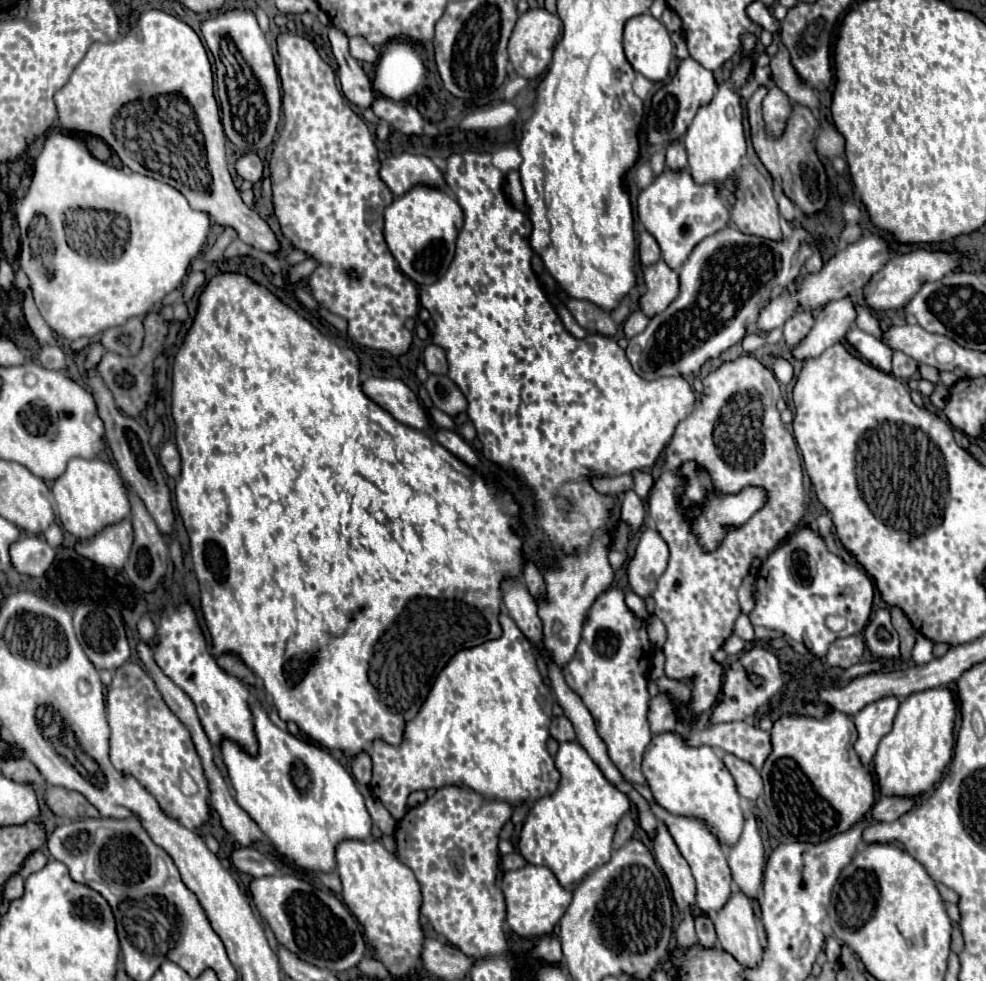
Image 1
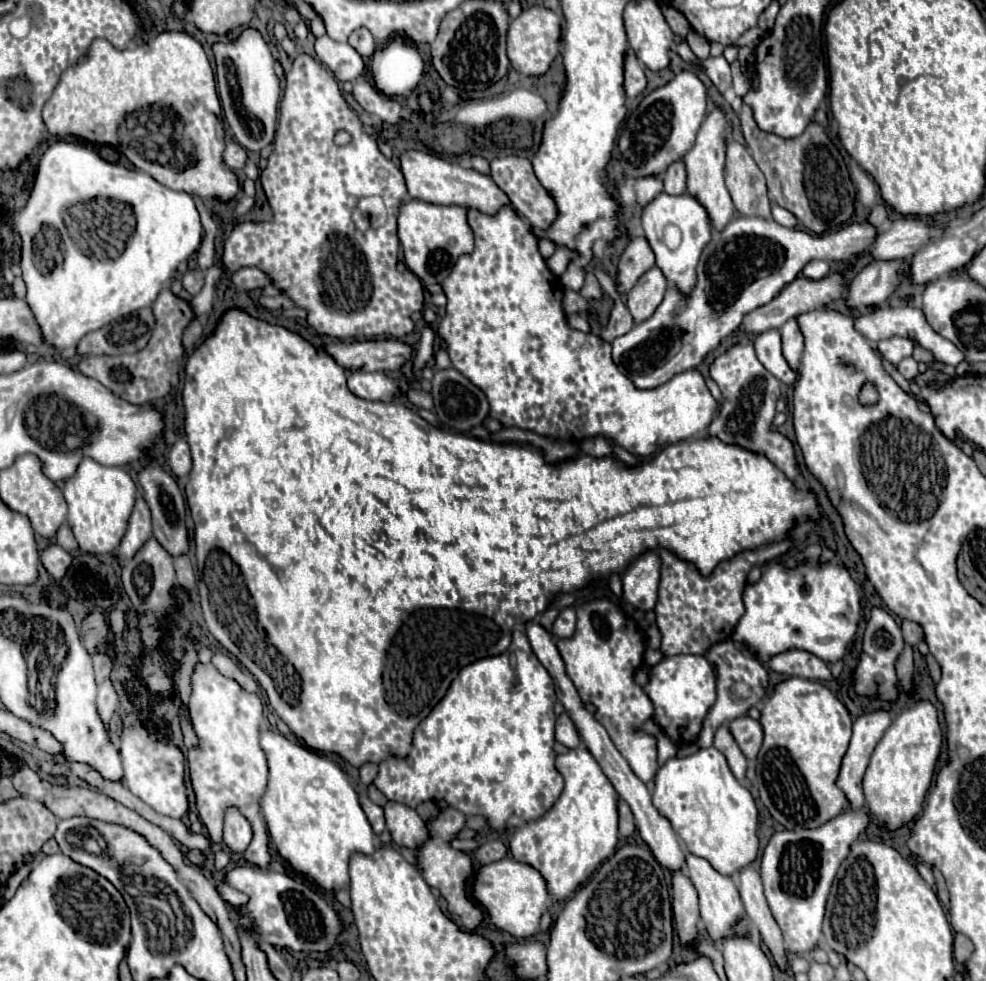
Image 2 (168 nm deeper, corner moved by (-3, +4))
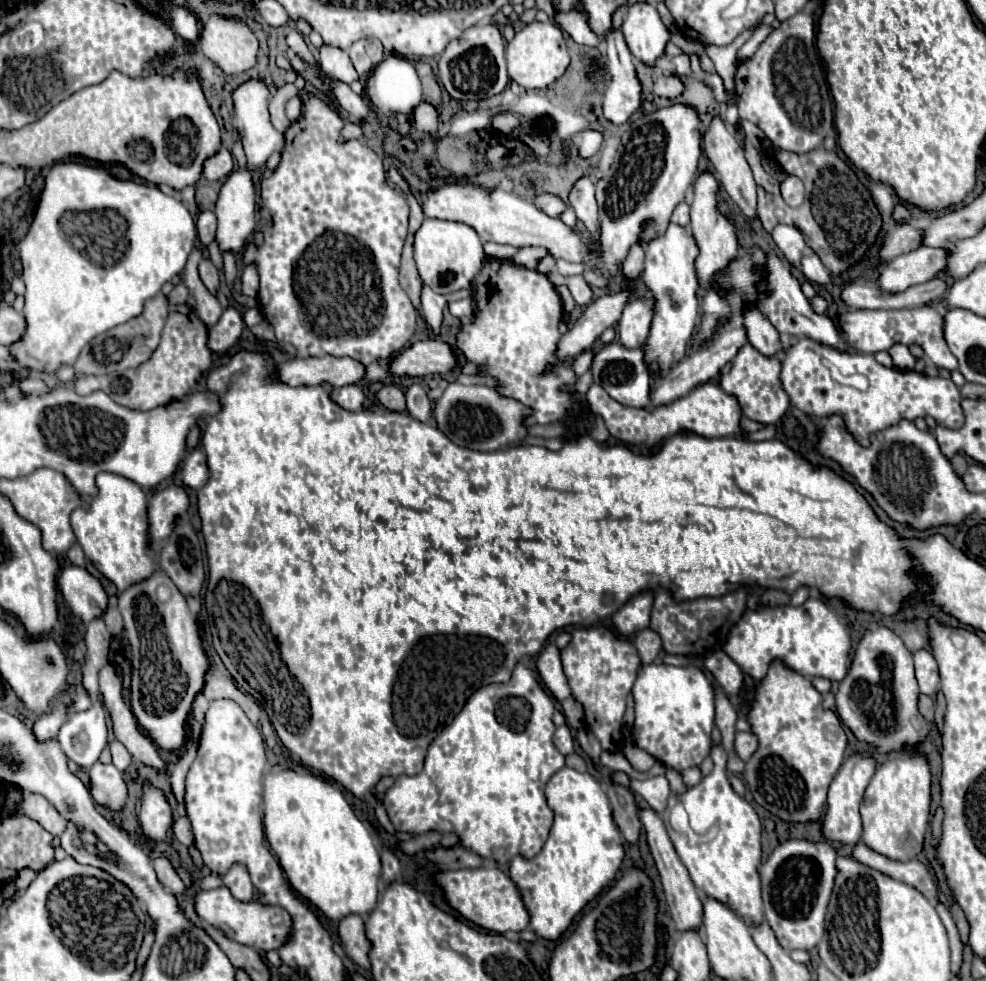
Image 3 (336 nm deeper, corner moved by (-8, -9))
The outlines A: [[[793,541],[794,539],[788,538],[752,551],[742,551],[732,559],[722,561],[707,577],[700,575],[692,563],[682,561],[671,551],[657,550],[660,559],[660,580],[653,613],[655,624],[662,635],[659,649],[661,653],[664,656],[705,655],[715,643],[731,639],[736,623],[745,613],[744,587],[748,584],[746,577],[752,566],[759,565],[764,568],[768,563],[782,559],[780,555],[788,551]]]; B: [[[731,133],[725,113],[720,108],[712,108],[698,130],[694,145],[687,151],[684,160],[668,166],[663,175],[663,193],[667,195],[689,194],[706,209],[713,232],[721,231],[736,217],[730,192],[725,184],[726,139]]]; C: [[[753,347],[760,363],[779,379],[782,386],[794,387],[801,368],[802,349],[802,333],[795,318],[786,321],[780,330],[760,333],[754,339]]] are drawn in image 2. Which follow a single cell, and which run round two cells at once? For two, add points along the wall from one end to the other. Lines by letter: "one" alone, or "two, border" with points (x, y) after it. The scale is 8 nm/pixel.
A: one
B: two, border (683, 160), (685, 177), (687, 193)
C: two, border (779, 330), (781, 354), (796, 372)

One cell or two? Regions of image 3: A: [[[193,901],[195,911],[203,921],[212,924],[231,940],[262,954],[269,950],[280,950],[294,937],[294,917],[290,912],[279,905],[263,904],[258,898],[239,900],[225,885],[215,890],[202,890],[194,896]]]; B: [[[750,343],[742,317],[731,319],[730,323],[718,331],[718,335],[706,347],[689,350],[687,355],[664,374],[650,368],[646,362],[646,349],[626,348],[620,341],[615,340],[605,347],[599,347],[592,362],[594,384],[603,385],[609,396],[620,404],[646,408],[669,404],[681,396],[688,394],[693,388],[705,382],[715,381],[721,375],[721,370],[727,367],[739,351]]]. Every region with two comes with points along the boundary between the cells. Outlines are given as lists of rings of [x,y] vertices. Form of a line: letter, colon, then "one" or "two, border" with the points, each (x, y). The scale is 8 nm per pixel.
A: one
B: two, border (661, 375), (653, 381), (650, 387), (650, 402), (652, 405)

